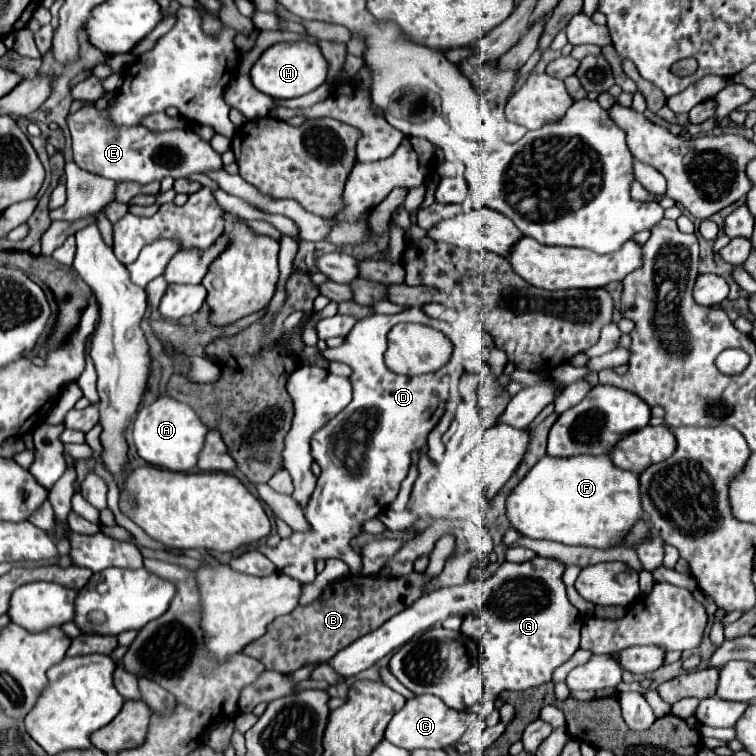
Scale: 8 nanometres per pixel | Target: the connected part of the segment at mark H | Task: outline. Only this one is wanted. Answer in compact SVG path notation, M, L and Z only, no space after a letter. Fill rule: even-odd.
M291 41L291 43L275 43L271 45L259 61L251 69L251 83L255 83L257 91L263 91L265 95L271 95L275 99L293 99L301 97L305 93L311 93L327 79L327 61L321 55L319 47L309 41Z

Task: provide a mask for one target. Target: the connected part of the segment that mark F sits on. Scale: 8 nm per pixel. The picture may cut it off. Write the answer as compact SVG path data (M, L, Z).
M545 455L529 469L505 501L505 515L509 517L511 527L523 537L599 549L615 547L619 537L623 539L625 533L639 521L639 513L639 477L631 471L615 467L605 455L577 455L571 459L555 459Z

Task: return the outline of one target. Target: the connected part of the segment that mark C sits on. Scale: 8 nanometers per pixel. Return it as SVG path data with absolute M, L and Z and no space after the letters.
M419 695L411 701L407 701L405 707L393 715L393 719L389 721L389 725L385 729L385 739L391 741L397 747L403 747L403 749L409 749L409 751L419 749L419 747L445 749L449 745L455 745L475 719L477 719L475 713L455 711L455 709L447 707L435 695Z

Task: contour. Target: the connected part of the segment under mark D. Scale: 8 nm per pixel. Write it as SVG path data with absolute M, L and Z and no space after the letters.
M407 309L397 315L371 315L361 319L349 331L341 347L319 351L325 361L339 361L351 367L349 381L353 385L353 401L311 437L311 457L321 467L317 487L305 511L313 529L301 535L293 533L289 539L281 539L273 549L267 545L259 547L259 551L275 563L277 571L301 583L313 583L317 559L337 557L345 561L351 571L359 571L359 553L353 551L349 541L363 533L365 521L379 517L395 501L399 485L409 473L411 453L427 443L427 435L445 415L449 401L447 367L427 375L405 377L389 371L383 361L387 333L401 321L425 323L445 335L453 335L449 323L429 319L419 309Z

